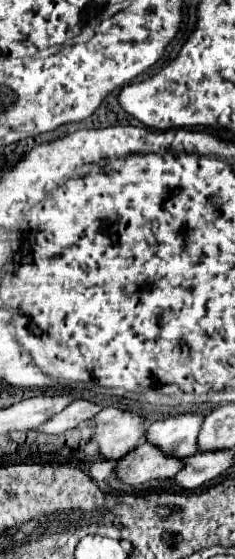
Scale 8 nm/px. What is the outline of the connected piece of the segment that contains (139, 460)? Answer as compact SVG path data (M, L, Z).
M142 443L130 455L116 461L116 479L124 485L138 487L156 479L166 479L182 469L180 459L164 457L154 445Z

